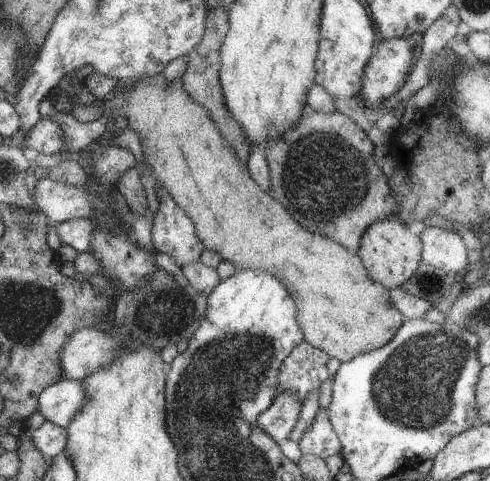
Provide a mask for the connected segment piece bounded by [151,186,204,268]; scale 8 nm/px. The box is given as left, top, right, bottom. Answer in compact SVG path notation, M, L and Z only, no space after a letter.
M157 186L155 192L159 206L151 230L154 248L170 256L179 268L200 261L204 248L192 220L162 186Z

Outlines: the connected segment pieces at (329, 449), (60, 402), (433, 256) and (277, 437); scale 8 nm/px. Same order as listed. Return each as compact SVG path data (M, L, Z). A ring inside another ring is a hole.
M322 407L316 412L312 426L304 430L298 444L302 454L311 454L318 458L325 459L341 454L341 442L328 420L328 408Z
M62 379L46 387L39 396L38 412L46 422L51 422L60 428L68 426L88 400L88 394L82 386L82 381Z
M427 225L419 237L422 242L422 262L446 272L465 270L469 250L456 231Z
M284 390L278 393L268 407L258 417L258 426L279 444L285 442L298 422L303 401Z

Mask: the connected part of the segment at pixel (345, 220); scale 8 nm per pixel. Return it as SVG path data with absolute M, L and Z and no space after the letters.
M306 105L302 110L302 118L300 122L296 122L296 126L281 134L280 138L270 140L264 147L272 178L270 184L272 198L276 198L292 214L292 218L310 232L330 238L356 254L360 238L368 226L394 214L397 205L387 177L374 159L375 145L350 116L340 112L324 114Z

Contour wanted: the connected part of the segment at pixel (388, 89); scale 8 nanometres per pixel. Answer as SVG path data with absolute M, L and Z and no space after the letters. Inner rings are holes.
M412 36L410 38L383 40L378 44L378 52L374 52L372 58L368 58L368 66L364 66L362 86L360 86L360 92L356 94L356 98L360 97L367 110L378 108L384 100L392 98L406 84L406 74L408 74L408 70L412 66L412 58L414 58L416 39Z

